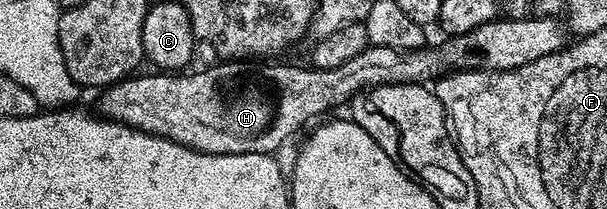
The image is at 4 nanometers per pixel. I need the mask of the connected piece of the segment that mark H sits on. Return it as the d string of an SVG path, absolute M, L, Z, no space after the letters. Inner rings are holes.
M530 16L531 18L505 18L493 22L486 22L481 28L475 28L473 32L468 34L457 34L454 36L444 37L443 43L440 44L436 50L432 48L424 48L421 50L405 50L401 51L397 48L381 48L380 46L373 46L368 44L365 52L360 52L359 55L353 56L353 60L348 60L346 64L341 64L341 68L329 68L328 70L316 70L303 66L263 66L267 64L252 64L247 60L223 60L218 64L220 66L211 66L208 70L199 70L196 74L192 72L150 72L141 78L140 76L132 76L126 78L121 82L115 82L112 86L106 87L102 91L103 94L99 98L98 113L102 117L113 121L120 122L122 126L131 126L134 130L143 130L146 134L156 134L162 138L173 140L182 146L188 146L194 150L200 150L206 154L269 154L274 155L275 149L282 144L286 138L291 138L303 125L306 124L310 118L315 118L318 114L323 114L326 110L331 110L334 106L339 106L346 103L352 96L359 93L361 90L366 90L373 86L384 86L385 84L405 84L406 82L414 82L416 84L427 84L432 80L438 80L444 74L450 74L457 70L512 70L513 68L521 68L525 64L529 64L533 60L541 60L541 56L549 56L553 52L564 49L568 45L569 37L567 38L567 30L562 26L558 17L538 17Z

